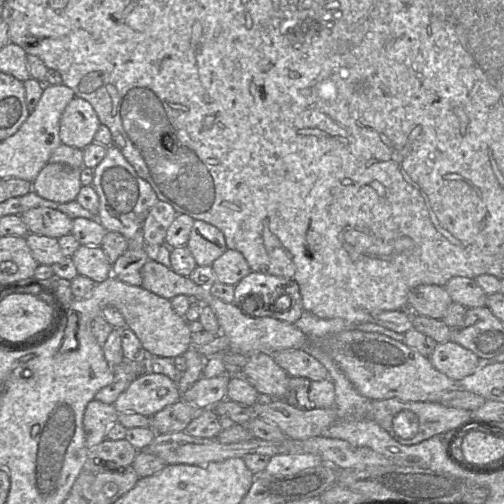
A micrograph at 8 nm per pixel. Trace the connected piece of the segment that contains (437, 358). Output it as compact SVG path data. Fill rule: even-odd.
M451 340L437 344L429 359L438 371L457 383L483 364L475 353Z

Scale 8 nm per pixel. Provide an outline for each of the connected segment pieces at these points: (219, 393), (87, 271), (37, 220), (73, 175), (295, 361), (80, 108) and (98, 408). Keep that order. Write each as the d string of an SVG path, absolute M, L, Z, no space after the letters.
M226 374L212 378L202 376L182 394L181 399L199 408L214 408L226 398L228 383Z
M80 245L71 258L78 275L86 276L95 283L103 282L112 275L112 265L100 246Z
M36 207L25 211L20 216L30 234L58 239L71 233L72 219L59 210Z
M48 162L33 180L32 191L57 203L74 201L82 187L80 171L64 164Z
M306 347L280 350L272 355L276 363L290 377L304 377L312 381L322 381L329 378L325 366L308 353Z
M75 96L65 107L59 126L59 137L67 146L84 149L94 141L100 121L91 104Z
M96 399L88 403L83 417L88 449L107 439L107 433L111 426L118 422L119 415L113 404L106 404Z

